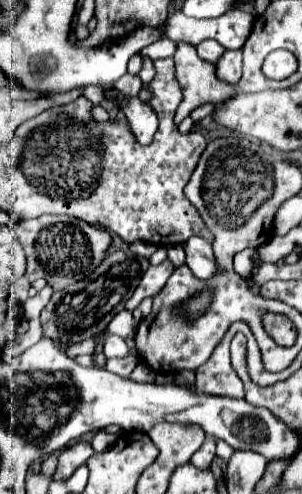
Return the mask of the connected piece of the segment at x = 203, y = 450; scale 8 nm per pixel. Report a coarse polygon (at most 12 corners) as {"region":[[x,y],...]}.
{"region":[[207,438],[191,464],[209,468],[215,458],[215,440]]}

